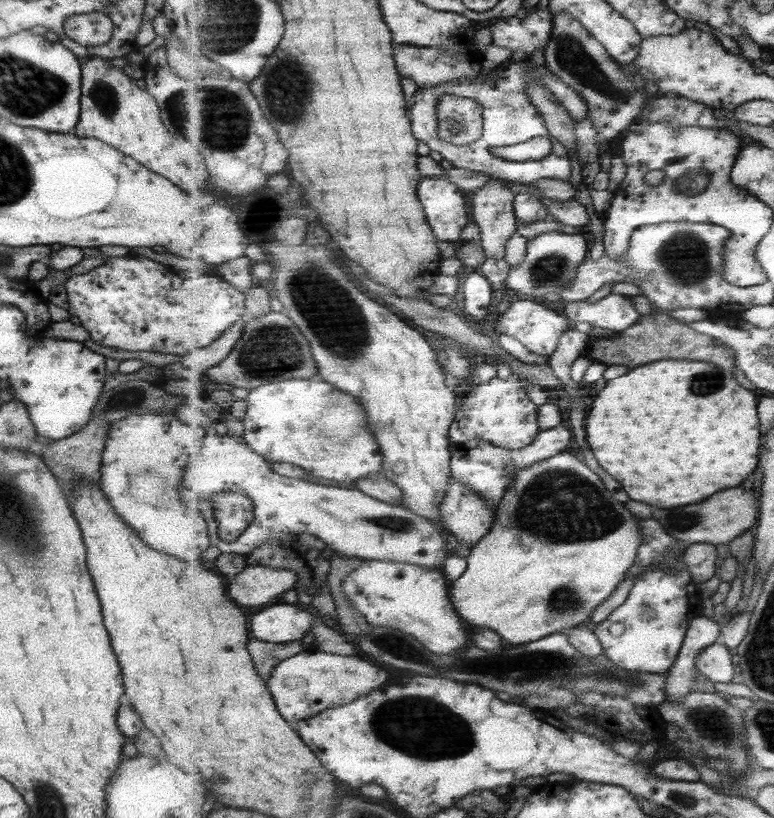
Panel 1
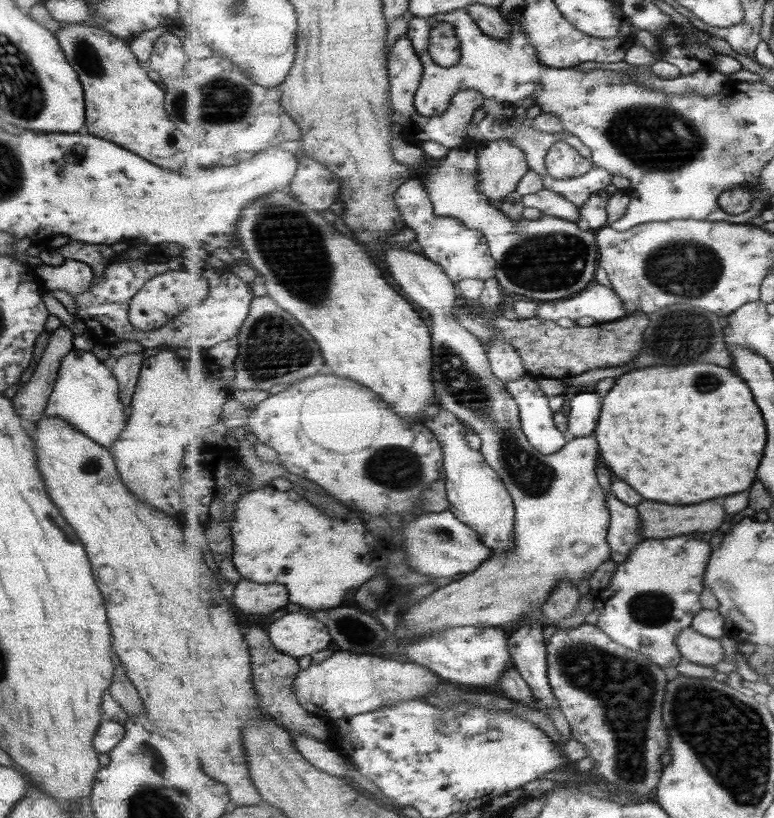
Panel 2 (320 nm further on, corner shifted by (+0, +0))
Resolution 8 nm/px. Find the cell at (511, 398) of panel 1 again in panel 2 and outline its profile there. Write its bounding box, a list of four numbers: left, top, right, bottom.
[506,374,570,454]

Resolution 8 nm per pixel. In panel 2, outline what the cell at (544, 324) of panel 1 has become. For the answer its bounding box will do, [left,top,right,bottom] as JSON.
[537,282,627,322]

